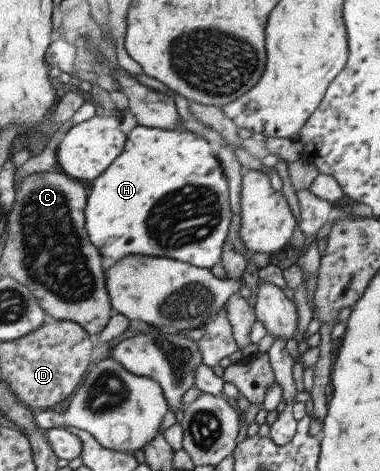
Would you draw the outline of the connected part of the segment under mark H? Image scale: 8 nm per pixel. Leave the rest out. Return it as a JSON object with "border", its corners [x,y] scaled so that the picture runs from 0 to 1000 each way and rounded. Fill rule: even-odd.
{"border":[[[361,263],[329,285],[316,327],[242,382],[218,456],[232,505],[266,544],[297,554],[337,541],[447,546],[521,569],[553,571],[579,554],[600,493],[608,461],[600,393],[574,333],[526,285]]]}

